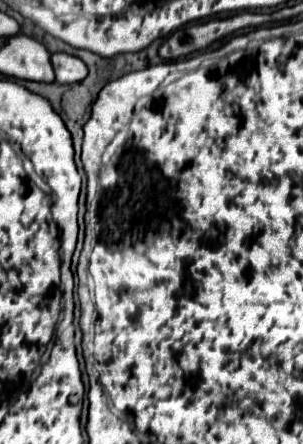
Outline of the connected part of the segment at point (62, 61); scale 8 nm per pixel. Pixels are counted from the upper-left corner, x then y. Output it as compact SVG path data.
M53 53L51 63L57 83L77 83L87 77L87 65L79 57L67 53Z

